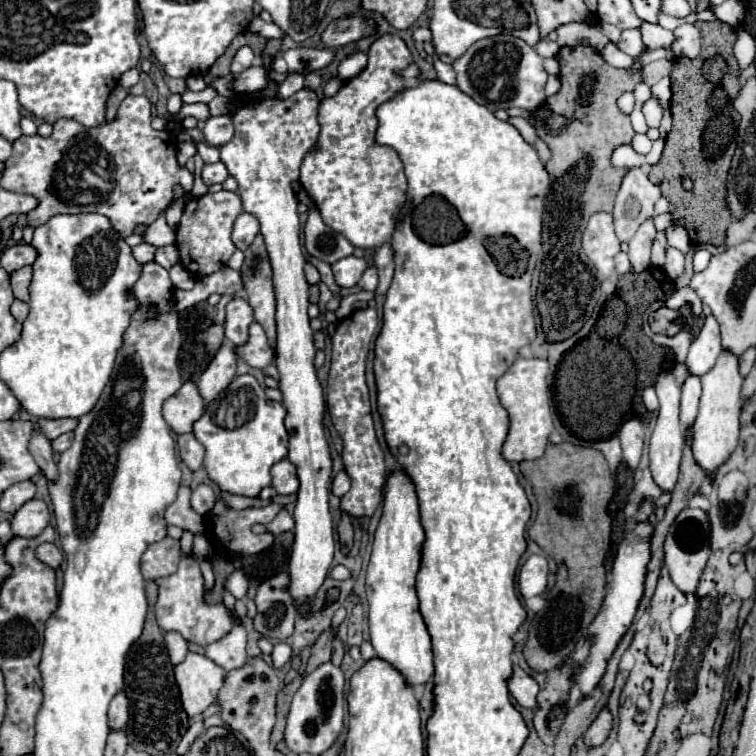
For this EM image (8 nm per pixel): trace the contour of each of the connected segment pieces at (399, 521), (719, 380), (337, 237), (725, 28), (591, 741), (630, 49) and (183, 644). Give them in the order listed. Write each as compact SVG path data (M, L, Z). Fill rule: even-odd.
M396 470L388 476L384 494L384 512L376 530L372 556L366 572L366 596L368 596L368 624L370 644L384 662L390 662L404 678L408 686L426 684L434 676L432 646L426 624L418 610L416 596L416 572L422 558L424 530L420 526L418 500L410 478Z
M722 350L716 366L706 376L702 376L702 398L692 438L694 460L710 480L716 476L718 468L730 458L730 454L738 446L738 428L740 428L738 418L742 410L740 388L742 388L742 376L738 374L738 358Z
M316 208L310 210L304 224L304 246L310 256L334 264L354 252L354 246L336 230L326 226Z
M696 22L696 26L698 26L698 30L700 30L700 34L702 34L702 50L700 50L700 56L694 58L694 60L690 60L690 58L676 58L674 64L672 64L672 74L670 74L670 78L672 78L672 102L670 102L670 112L672 112L672 118L674 118L674 120L672 120L672 130L670 130L668 136L666 136L666 144L664 144L662 158L660 158L660 162L658 162L658 168L664 172L664 174L660 174L660 176L664 176L664 180L662 180L662 184L660 184L660 190L662 190L662 194L664 194L664 196L668 198L668 202L670 202L670 214L672 214L674 222L676 222L678 226L684 226L684 228L686 228L686 232L688 232L692 244L722 244L722 236L724 236L726 224L730 222L730 210L728 210L728 204L726 204L726 174L728 174L730 160L732 160L734 150L736 150L736 128L738 128L738 124L740 124L740 114L738 114L738 112L734 110L734 106L732 106L732 100L736 98L736 94L738 94L738 90L740 90L740 82L738 82L738 62L736 62L734 52L732 52L732 46L734 46L736 36L734 36L734 30L732 30L728 24L722 24L722 22ZM714 56L722 56L724 62L712 62L712 66L710 66L710 62L706 62L706 60L710 60L710 58L714 58ZM684 176L690 176L690 178L692 178L692 182L694 182L694 190L692 190L692 192L686 192L686 190L682 188L682 178L684 178Z
M602 708L598 712L598 716L594 718L594 722L590 724L590 728L586 730L586 734L584 734L586 746L600 746L600 744L604 744L604 740L608 738L608 734L612 730L612 722L614 722L614 718L612 718L610 710Z
M624 30L620 42L616 44L624 54L630 56L640 56L642 52L642 38L640 38L640 30Z
M166 632L164 638L166 638L166 650L168 650L168 654L170 654L172 664L174 664L174 666L180 664L180 662L184 660L184 656L188 654L188 642L186 642L186 640L182 638L182 634L178 634L178 632Z

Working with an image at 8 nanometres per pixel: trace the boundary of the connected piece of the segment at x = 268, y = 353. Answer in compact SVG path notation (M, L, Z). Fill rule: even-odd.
M258 322L250 324L248 340L242 346L236 346L234 352L236 352L238 358L242 358L252 368L262 370L262 368L266 368L268 364L274 362L274 350L270 348L268 338L266 338L266 334L264 334L264 330Z

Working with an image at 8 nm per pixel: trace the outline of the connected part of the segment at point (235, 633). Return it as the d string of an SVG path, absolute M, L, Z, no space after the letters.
M234 614L230 634L222 636L220 640L206 646L206 656L222 666L224 670L234 670L244 666L246 662L246 628L242 626L240 618Z

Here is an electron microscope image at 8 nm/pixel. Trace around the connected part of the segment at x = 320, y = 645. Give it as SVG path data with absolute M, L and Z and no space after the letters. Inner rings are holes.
M328 628L320 634L320 638L316 640L316 644L312 646L312 656L308 660L308 668L306 668L306 674L314 668L318 668L320 664L328 662L330 660L330 652L332 652L332 640L336 638L336 628Z

